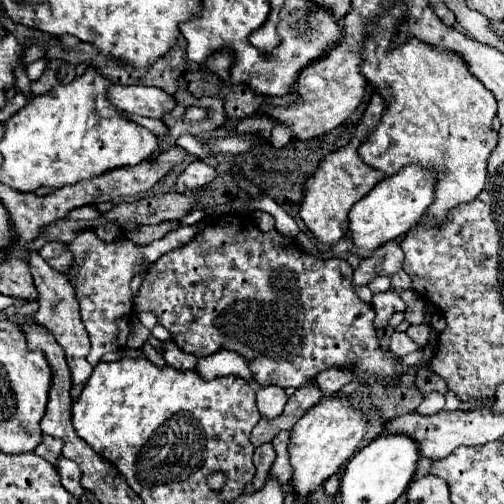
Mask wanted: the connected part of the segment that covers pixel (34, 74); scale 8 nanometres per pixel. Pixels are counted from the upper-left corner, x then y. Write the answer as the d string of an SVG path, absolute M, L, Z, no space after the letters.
M41 58L26 67L27 77L31 82L37 81L39 77L43 74L44 68L47 65L47 60Z

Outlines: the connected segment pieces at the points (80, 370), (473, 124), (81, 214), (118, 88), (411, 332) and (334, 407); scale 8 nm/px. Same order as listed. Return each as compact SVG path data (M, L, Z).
M31 251L27 255L27 263L29 263L29 269L31 269L31 275L33 275L33 281L35 281L35 287L37 287L37 293L39 293L39 311L35 313L35 321L45 327L47 331L53 333L55 341L63 347L65 355L67 355L67 363L69 363L69 369L71 369L71 377L73 377L73 383L79 385L79 383L85 383L89 377L91 377L91 371L93 367L87 363L87 353L89 353L89 335L81 323L81 317L79 317L79 303L75 299L75 289L71 287L67 275L59 273L59 271L53 271L53 267L49 267L39 253Z
M395 1L391 7L383 7L379 19L365 27L367 37L359 51L363 59L361 73L381 95L385 111L365 143L361 143L359 155L367 165L383 171L385 177L395 175L409 163L433 171L437 175L435 199L417 225L439 227L453 207L471 203L483 191L487 159L497 145L497 133L491 129L497 101L469 71L467 63L451 51L437 49L415 37L391 49L405 17L407 7Z
M85 205L85 207L81 207L81 209L73 209L67 217L71 217L71 219L99 219L99 211L93 207L93 205Z
M111 85L109 101L121 111L153 119L161 119L165 113L169 113L169 109L175 107L171 95L157 87L145 85Z
M411 325L407 329L407 335L419 345L419 347L425 347L427 339L429 339L429 327L427 325Z
M323 397L315 407L311 407L289 435L289 461L293 467L291 485L297 499L309 497L317 487L321 487L331 475L335 475L355 453L359 441L367 433L367 419L361 411L347 403L347 397Z

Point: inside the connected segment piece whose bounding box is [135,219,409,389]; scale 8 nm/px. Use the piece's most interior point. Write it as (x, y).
(290, 314)

